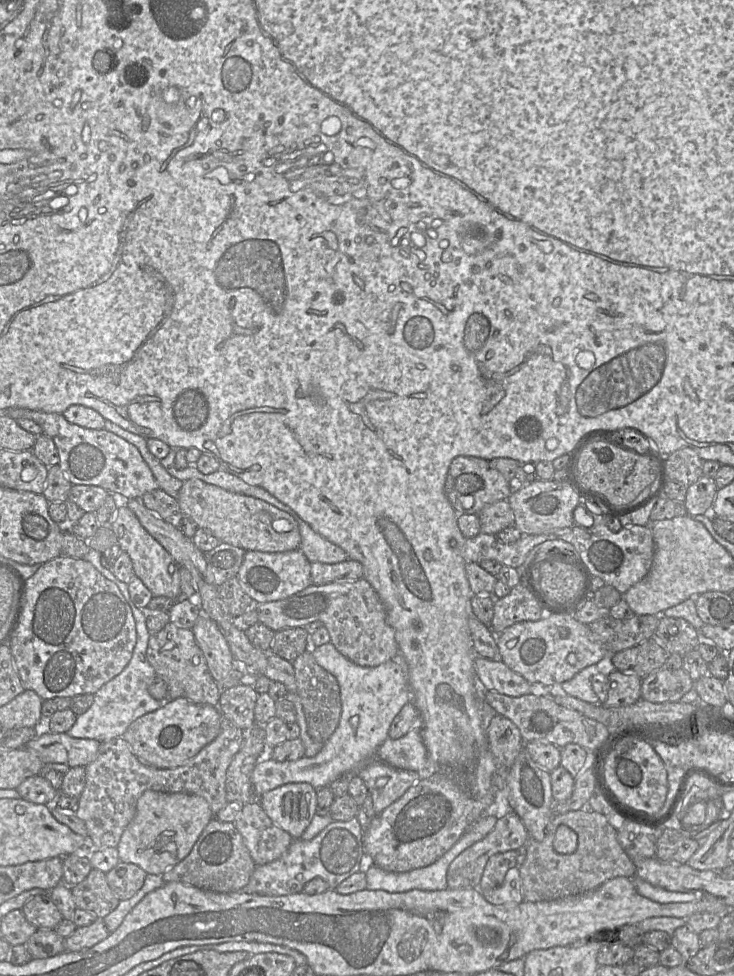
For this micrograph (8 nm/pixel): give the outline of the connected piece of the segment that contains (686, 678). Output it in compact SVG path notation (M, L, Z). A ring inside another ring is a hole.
M662 667L641 680L641 698L652 703L679 702L693 687L694 681L683 667L677 670Z

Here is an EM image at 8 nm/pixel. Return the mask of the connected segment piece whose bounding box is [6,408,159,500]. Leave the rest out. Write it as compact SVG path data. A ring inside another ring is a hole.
M25 408L7 411L13 419L26 418L42 427L53 439L59 455L59 467L72 485L100 486L121 500L140 499L159 485L140 451L131 443L105 429L88 429L70 423L63 414Z

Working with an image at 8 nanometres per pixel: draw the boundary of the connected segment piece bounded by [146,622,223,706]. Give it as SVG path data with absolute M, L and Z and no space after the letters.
M169 622L162 630L150 634L146 656L156 674L168 686L165 701L182 697L197 704L218 706L223 689L213 679L191 629L181 628Z

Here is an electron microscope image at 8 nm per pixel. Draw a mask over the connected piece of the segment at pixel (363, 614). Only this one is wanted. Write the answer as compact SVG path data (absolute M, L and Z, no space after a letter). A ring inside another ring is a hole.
M365 578L352 582L312 584L289 598L255 605L259 622L275 632L286 628L305 627L316 621L322 622L329 631L330 643L357 665L376 667L390 660L405 664L395 631L387 622L385 606Z

